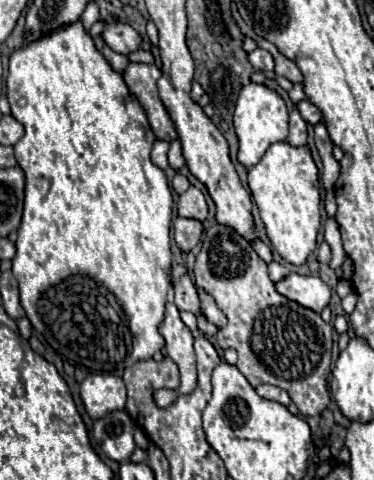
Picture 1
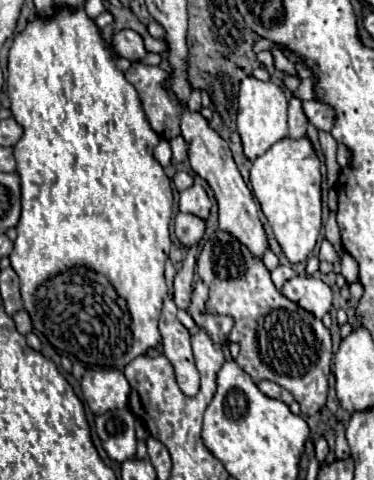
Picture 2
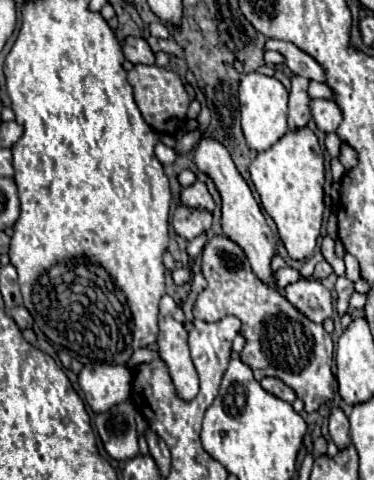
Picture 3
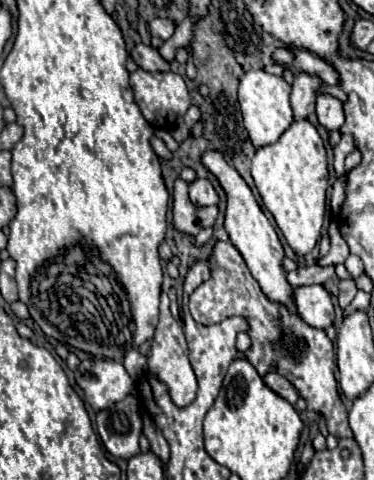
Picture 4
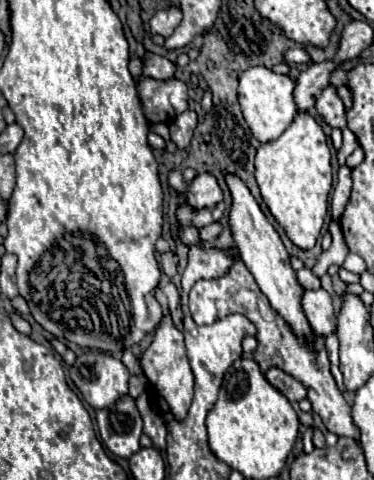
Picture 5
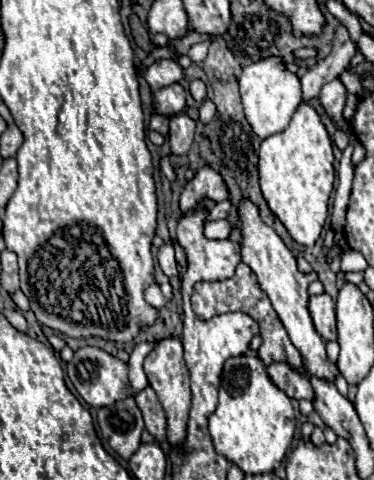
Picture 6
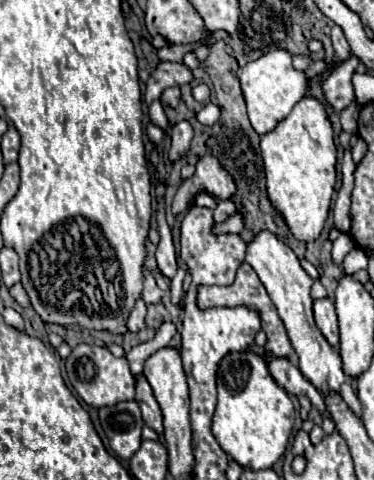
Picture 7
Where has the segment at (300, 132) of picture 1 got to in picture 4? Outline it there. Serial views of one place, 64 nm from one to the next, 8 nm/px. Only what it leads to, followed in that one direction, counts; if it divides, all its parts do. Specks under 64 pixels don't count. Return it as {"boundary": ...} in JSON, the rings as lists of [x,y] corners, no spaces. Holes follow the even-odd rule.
{"boundary":[[[298,72],[298,76],[294,78],[292,96],[290,96],[290,104],[292,104],[296,120],[308,118],[314,112],[314,102],[316,102],[316,96],[318,96],[318,90],[322,88],[322,84],[324,82],[318,76]]]}

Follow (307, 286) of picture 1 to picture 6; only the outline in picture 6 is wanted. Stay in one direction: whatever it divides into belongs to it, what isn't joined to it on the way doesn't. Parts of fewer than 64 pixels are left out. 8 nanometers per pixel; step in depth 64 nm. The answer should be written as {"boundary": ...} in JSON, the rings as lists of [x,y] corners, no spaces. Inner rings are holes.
{"boundary":[[[320,294],[320,296],[310,296],[310,304],[308,304],[310,316],[314,320],[316,332],[326,340],[332,342],[338,338],[336,334],[336,314],[334,314],[334,300],[328,294]]]}

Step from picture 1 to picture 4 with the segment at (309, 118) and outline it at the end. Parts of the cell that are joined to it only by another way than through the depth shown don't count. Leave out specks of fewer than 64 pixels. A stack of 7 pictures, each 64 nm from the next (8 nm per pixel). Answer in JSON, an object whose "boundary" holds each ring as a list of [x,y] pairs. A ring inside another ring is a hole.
{"boundary":[[[322,94],[320,98],[316,98],[316,116],[326,130],[338,130],[344,124],[342,102],[330,94]]]}

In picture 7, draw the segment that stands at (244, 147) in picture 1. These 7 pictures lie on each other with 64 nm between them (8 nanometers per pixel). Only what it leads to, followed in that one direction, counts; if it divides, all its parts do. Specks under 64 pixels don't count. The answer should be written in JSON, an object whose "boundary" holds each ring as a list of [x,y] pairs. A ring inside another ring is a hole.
{"boundary":[[[274,48],[266,54],[262,54],[258,60],[248,62],[242,68],[240,84],[244,92],[244,100],[248,106],[248,116],[258,134],[270,132],[278,120],[286,118],[296,102],[300,102],[306,96],[308,90],[308,76],[302,70],[296,70],[292,66],[292,54],[284,48]]]}

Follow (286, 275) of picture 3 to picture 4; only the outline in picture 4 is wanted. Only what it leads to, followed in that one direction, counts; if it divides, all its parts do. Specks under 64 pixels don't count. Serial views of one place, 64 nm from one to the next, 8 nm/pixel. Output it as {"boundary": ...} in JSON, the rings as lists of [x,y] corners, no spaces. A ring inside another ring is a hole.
{"boundary":[[[304,266],[304,268],[298,268],[294,272],[288,274],[288,282],[298,288],[298,286],[304,286],[304,284],[324,284],[328,279],[335,275],[335,266]]]}

